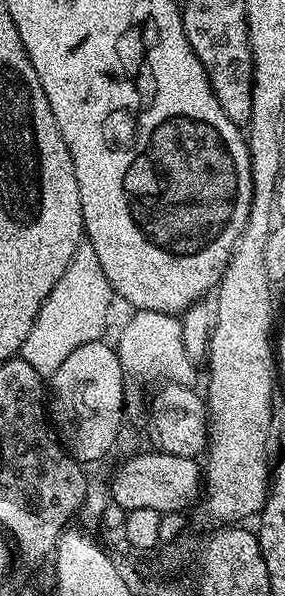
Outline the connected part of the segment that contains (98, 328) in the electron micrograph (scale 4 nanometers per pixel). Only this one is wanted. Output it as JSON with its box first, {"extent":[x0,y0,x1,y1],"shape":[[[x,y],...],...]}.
{"extent":[19,239,111,379],"shape":[[[84,239],[77,251],[73,251],[73,259],[69,267],[65,267],[65,275],[57,279],[57,287],[53,287],[45,303],[41,303],[41,311],[29,335],[25,335],[19,355],[45,379],[52,377],[62,361],[77,351],[77,347],[85,347],[85,343],[93,343],[104,336],[111,301],[111,284],[109,279],[105,279],[105,271],[101,271],[97,251],[93,251],[91,244]]]}

